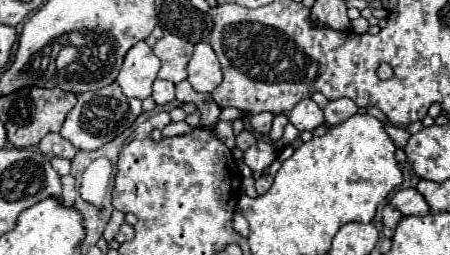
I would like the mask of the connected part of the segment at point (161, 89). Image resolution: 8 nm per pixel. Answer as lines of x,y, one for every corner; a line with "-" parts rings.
157,79
155,83
153,83
153,101
157,103
157,105
165,105
165,103
169,103
169,101
173,101
175,99
175,85
171,83
171,81
163,81
163,79

